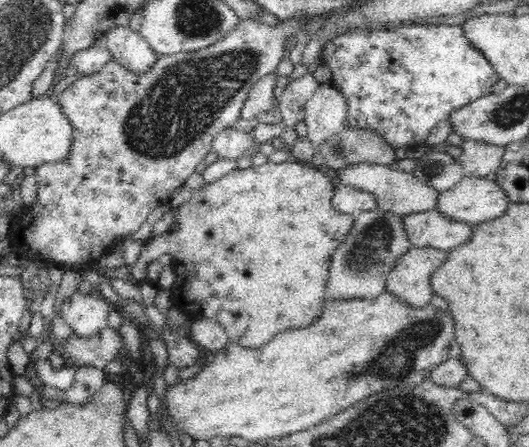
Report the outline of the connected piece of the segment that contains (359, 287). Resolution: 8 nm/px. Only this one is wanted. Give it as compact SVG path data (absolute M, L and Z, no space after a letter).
M375 208L354 216L354 224L346 240L331 257L329 281L325 300L373 299L386 293L389 272L393 271L399 257L411 249L402 216Z

